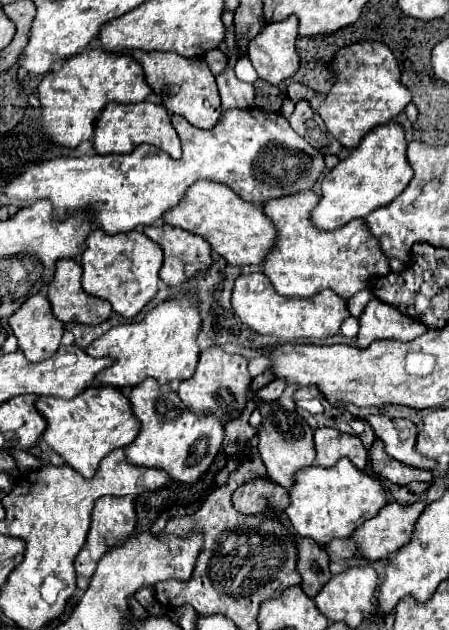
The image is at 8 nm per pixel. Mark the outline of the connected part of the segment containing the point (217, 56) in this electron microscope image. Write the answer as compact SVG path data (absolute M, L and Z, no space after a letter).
M212 49L212 53L206 53L204 61L208 63L208 67L214 75L220 75L228 67L228 57L220 49Z

